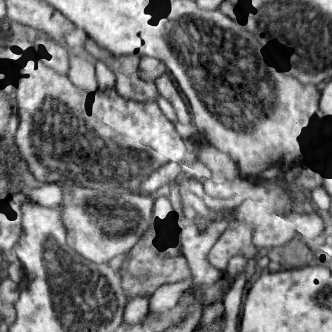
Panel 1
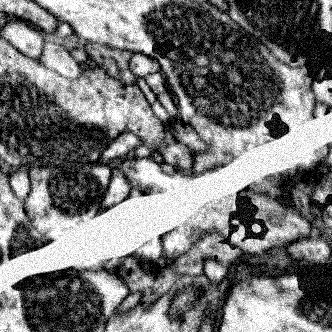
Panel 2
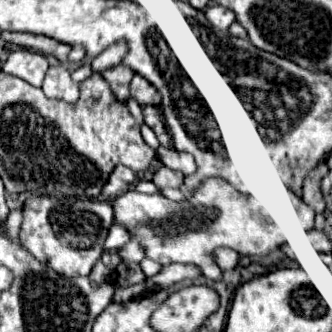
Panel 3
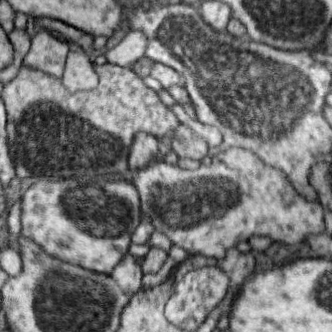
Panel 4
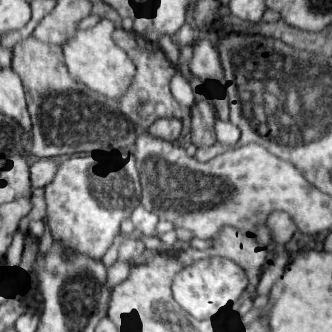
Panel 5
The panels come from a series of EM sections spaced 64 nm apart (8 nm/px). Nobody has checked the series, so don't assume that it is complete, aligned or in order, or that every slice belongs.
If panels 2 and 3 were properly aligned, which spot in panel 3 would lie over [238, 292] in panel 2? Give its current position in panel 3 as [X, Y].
[238, 296]

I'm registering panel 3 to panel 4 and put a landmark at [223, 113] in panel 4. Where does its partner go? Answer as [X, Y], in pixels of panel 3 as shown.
[201, 138]

